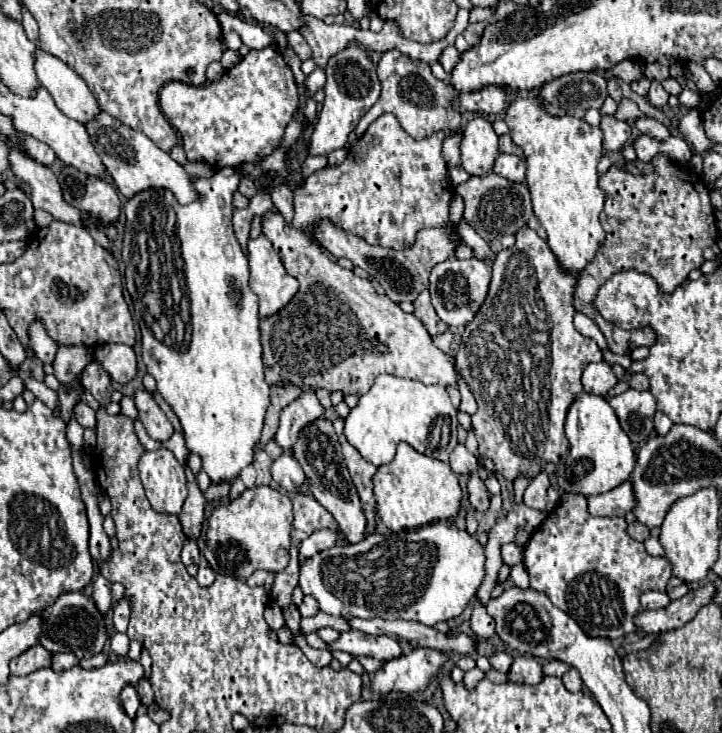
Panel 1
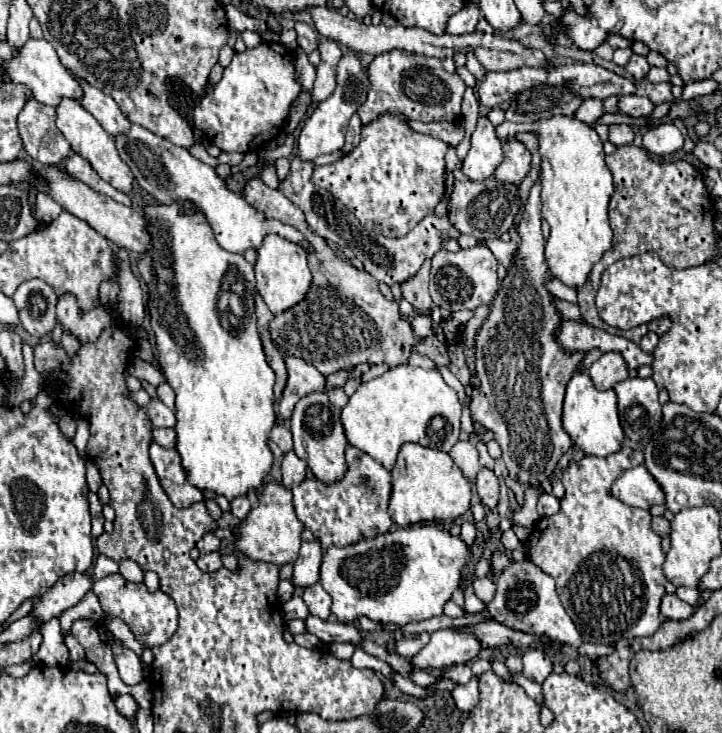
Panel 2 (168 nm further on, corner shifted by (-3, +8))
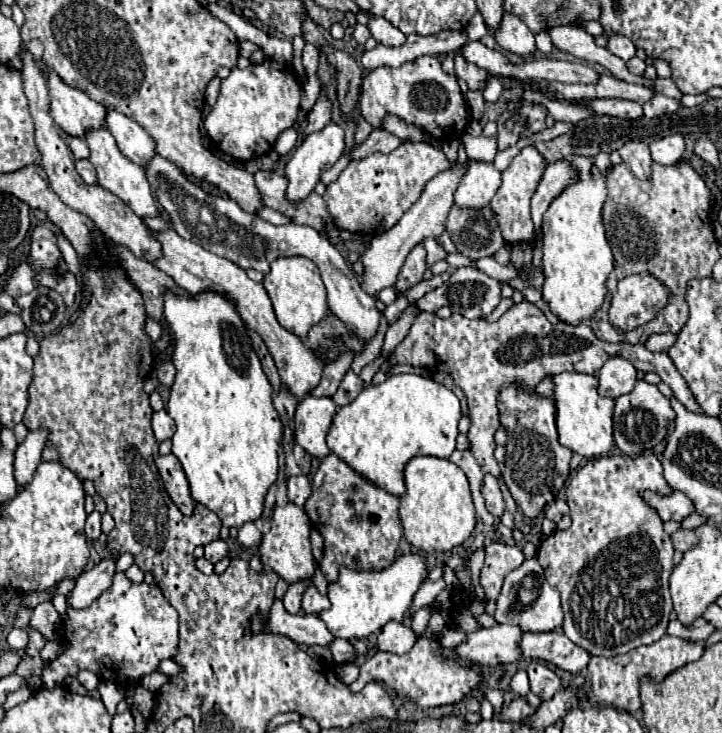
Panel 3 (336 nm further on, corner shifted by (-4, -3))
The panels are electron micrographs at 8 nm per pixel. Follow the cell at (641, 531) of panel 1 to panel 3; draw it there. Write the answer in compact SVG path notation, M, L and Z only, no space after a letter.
M679 529L679 531L675 531L675 533L671 535L671 539L673 539L675 549L677 549L677 551L683 551L683 553L697 545L697 535L695 535L693 529Z

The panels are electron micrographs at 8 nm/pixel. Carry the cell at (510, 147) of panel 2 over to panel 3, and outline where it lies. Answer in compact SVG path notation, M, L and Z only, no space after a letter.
M527 145L519 151L519 155L511 161L511 165L501 173L501 187L495 193L495 197L491 199L491 211L497 219L497 225L501 227L501 235L505 239L505 243L513 245L513 243L533 243L535 241L535 227L531 221L531 197L533 191L537 189L537 183L541 181L541 171L545 171L547 163L543 159L543 155L533 147Z

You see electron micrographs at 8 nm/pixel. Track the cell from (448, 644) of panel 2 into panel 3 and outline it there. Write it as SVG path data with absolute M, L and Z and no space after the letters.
M495 625L491 629L479 629L467 635L467 643L455 649L459 659L473 661L485 667L515 663L521 657L521 627Z

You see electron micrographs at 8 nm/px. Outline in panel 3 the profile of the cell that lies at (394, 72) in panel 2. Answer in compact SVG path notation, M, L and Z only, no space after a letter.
M423 55L413 63L403 63L401 67L377 67L365 75L361 87L361 101L359 101L361 115L371 125L379 127L381 119L387 113L401 117L407 123L413 123L427 131L431 137L439 141L459 139L469 123L467 103L459 89L457 77L447 75L441 69L439 57Z

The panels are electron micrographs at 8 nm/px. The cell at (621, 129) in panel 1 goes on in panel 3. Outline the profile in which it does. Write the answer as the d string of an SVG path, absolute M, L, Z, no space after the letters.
M629 141L619 149L623 163L635 173L637 179L645 181L651 175L651 153L649 153L649 145L643 141Z

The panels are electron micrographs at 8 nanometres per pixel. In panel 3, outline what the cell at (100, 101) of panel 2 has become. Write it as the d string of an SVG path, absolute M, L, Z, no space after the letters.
M107 113L107 131L115 137L119 151L137 165L143 165L157 155L153 137L139 123L125 117L123 113Z

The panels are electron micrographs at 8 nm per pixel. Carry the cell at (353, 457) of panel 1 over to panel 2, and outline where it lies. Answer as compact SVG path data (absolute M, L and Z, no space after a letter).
M348 446L346 448L348 472L342 482L334 486L322 486L318 480L304 480L294 492L294 508L298 520L310 530L322 544L322 550L328 546L350 546L362 538L372 538L376 534L384 534L390 530L392 520L386 512L390 500L390 472L376 462L366 452Z

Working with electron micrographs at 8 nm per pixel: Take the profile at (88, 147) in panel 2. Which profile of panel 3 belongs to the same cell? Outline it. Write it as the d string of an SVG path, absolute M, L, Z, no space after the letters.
M99 129L99 131L89 131L85 135L85 141L91 149L91 157L89 161L95 165L97 169L97 183L101 187L105 187L107 191L111 191L113 195L117 195L123 203L127 203L139 217L159 217L161 215L161 209L153 197L153 191L151 191L151 185L147 181L147 175L145 175L145 169L135 165L133 161L129 161L119 149L117 149L117 143L115 143L115 137L107 131L107 129Z

